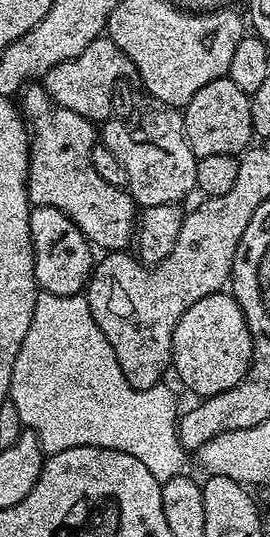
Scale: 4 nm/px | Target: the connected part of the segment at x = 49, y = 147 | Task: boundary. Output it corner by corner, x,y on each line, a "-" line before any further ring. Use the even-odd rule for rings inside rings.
27,87
21,98
31,108
29,140
31,168
27,175
27,199
32,206
48,205
60,209
88,241
108,251
123,251
132,244
137,224
137,206
126,188
105,183
93,171
91,150
97,144
92,122
51,100
46,88

